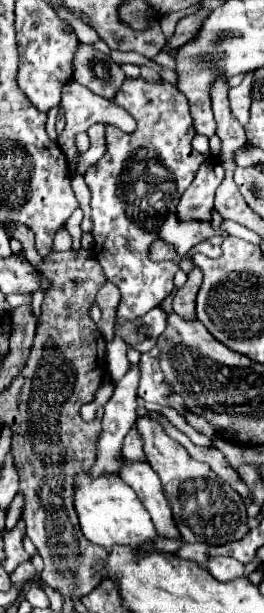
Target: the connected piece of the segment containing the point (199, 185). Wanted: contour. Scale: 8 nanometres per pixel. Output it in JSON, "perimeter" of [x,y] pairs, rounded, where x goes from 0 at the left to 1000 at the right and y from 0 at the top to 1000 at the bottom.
{"perimeter":[[[788,259],[769,266],[727,302],[697,312],[697,321],[682,325],[674,344],[697,357],[795,357],[795,344],[811,341],[811,312],[845,295],[852,277],[826,261]]]}

